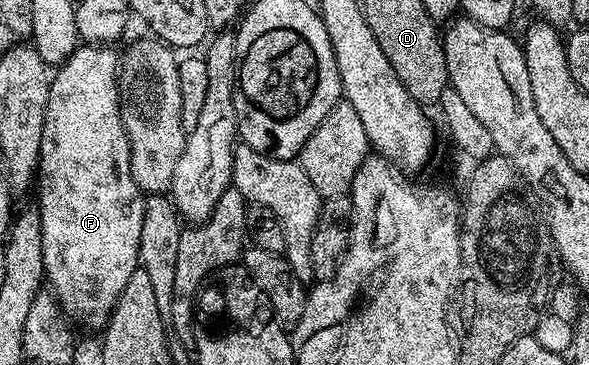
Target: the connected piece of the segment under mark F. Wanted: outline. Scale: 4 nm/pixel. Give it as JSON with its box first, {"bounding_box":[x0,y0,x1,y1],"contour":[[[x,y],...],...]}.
{"bounding_box":[38,44,145,326],"contour":[[[81,44],[76,51],[59,67],[60,70],[51,75],[52,87],[50,100],[46,104],[46,120],[42,128],[42,144],[40,145],[40,164],[38,167],[38,186],[40,182],[40,203],[38,209],[42,220],[42,256],[44,257],[44,277],[65,315],[73,323],[81,322],[84,326],[107,326],[116,306],[118,296],[122,296],[122,288],[126,288],[126,280],[138,268],[140,260],[140,237],[142,236],[142,216],[144,215],[145,195],[134,184],[134,176],[130,172],[130,144],[122,124],[120,115],[120,63],[121,59],[108,44]]]}

